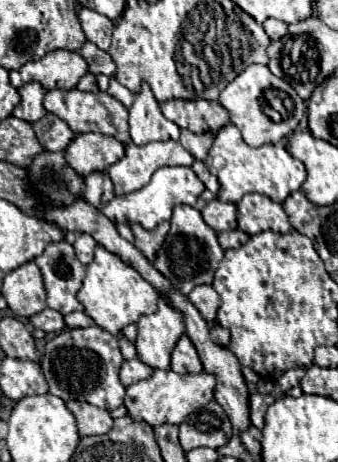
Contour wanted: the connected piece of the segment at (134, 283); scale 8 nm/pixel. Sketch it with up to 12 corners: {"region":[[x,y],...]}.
{"region":[[97,245],[77,293],[85,313],[137,355],[121,329],[157,311],[159,293]]}

